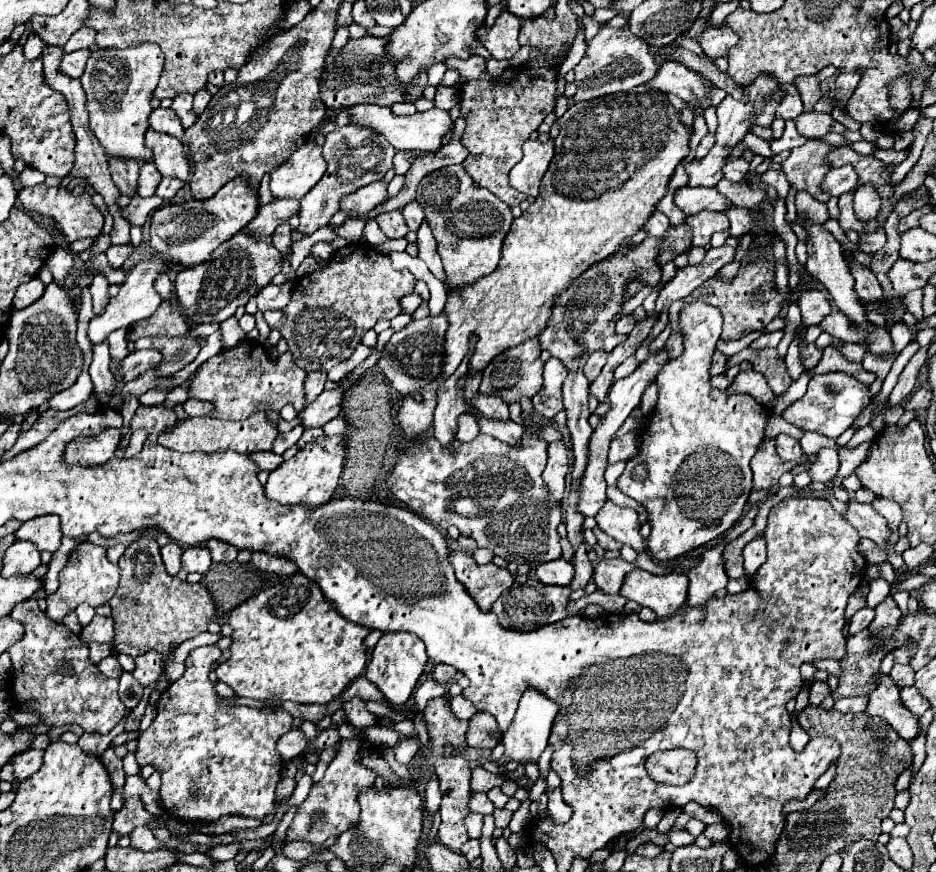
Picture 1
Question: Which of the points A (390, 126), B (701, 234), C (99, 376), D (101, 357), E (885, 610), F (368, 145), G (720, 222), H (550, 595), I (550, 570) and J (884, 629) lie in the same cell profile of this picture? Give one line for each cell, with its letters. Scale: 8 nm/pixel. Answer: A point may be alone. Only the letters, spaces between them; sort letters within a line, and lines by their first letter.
A
B G
C D
E J
F
H
I

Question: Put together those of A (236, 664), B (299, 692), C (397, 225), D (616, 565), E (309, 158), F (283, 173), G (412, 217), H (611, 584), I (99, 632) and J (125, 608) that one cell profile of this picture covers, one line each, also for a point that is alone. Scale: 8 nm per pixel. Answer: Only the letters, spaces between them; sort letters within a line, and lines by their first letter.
A B
C
D H
E F
G
I
J

